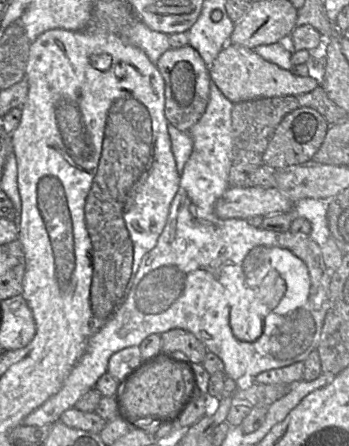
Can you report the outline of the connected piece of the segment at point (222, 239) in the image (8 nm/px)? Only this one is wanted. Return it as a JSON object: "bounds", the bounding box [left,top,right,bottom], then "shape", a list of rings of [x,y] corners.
{"bounds":[22,81,332,426],"shape":[[[212,81],[206,110],[199,121],[189,131],[193,140],[193,151],[184,166],[183,172],[180,174],[179,189],[172,200],[165,227],[160,234],[155,247],[142,258],[129,296],[117,312],[116,316],[89,338],[84,354],[65,379],[61,389],[46,400],[41,406],[31,412],[23,420],[22,425],[45,426],[59,421],[61,414],[64,411],[73,408],[78,399],[92,388],[95,388],[98,379],[104,373],[108,372],[108,362],[114,353],[128,347],[139,346],[148,336],[152,334],[162,334],[171,329],[183,329],[192,333],[205,345],[208,352],[212,352],[223,361],[225,373],[234,381],[243,376],[255,377],[259,373],[267,370],[285,367],[296,362],[304,362],[311,352],[317,350],[324,319],[330,306],[329,298],[332,274],[325,266],[321,246],[314,242],[308,234],[291,233],[290,231],[282,233],[263,230],[261,228],[252,227],[246,220],[221,219],[215,214],[214,207],[216,201],[229,188],[228,176],[236,153],[232,135],[233,106],[234,104]]]}

